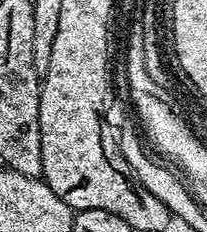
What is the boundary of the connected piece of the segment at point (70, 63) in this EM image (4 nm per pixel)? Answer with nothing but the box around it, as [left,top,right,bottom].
[38,25,124,213]

